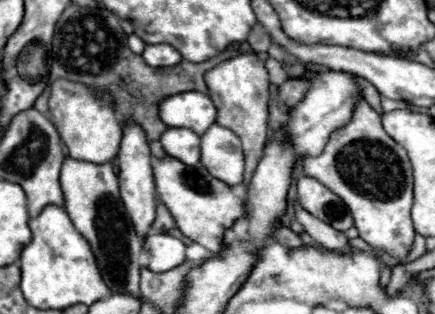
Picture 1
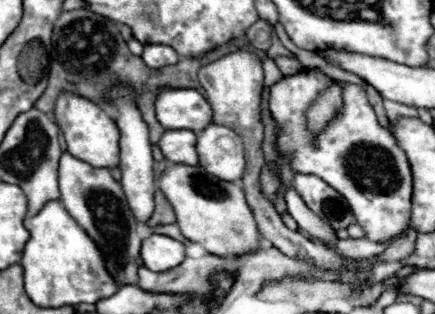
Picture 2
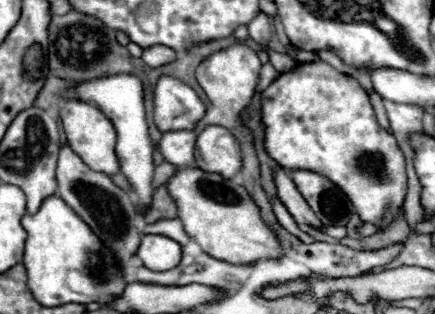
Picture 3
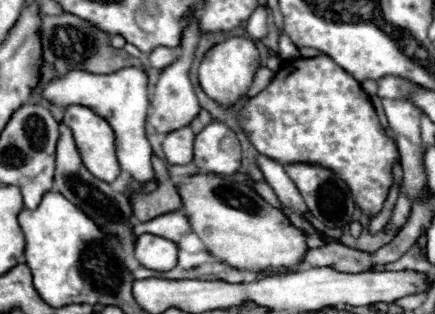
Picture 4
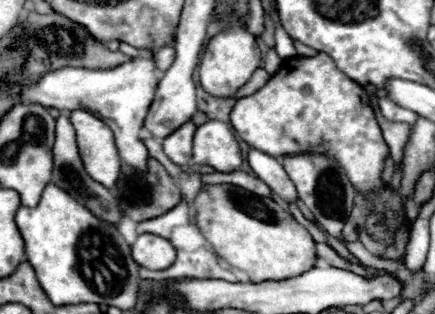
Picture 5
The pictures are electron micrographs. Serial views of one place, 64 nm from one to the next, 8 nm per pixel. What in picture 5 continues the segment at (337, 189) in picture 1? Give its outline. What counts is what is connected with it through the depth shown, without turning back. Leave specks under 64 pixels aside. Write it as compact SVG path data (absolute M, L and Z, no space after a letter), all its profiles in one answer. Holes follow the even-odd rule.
M328 54L314 58L288 58L270 82L256 94L240 98L230 114L236 134L252 148L274 158L314 152L334 158L350 178L356 192L384 190L384 160L390 154L380 124L360 84L340 72Z

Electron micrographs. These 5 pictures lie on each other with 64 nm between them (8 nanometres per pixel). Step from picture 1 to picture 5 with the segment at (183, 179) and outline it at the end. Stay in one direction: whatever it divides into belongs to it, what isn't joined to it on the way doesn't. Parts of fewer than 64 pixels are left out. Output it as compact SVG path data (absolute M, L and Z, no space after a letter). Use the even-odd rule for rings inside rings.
M202 184L194 198L196 210L196 226L204 234L204 238L212 244L214 252L224 258L230 266L246 272L252 282L260 280L284 280L292 276L300 276L316 264L316 248L310 232L298 224L288 210L284 210L276 200L260 198L240 186L234 184Z

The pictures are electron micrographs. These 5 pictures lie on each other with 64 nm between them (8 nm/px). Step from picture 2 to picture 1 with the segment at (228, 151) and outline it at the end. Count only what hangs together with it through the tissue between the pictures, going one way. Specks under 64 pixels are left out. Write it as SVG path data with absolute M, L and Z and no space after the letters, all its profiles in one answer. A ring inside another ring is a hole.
M212 124L208 132L200 138L202 144L202 164L212 176L228 186L242 184L244 174L244 154L240 138L218 124Z

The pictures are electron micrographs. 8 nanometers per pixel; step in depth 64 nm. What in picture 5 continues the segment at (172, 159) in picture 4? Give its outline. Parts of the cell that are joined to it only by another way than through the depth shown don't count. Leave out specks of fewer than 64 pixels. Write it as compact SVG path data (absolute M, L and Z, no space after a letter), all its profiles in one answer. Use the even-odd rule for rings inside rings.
M186 122L184 126L180 126L170 136L164 138L164 152L174 164L178 164L178 166L190 164L194 132L196 132L194 122Z

